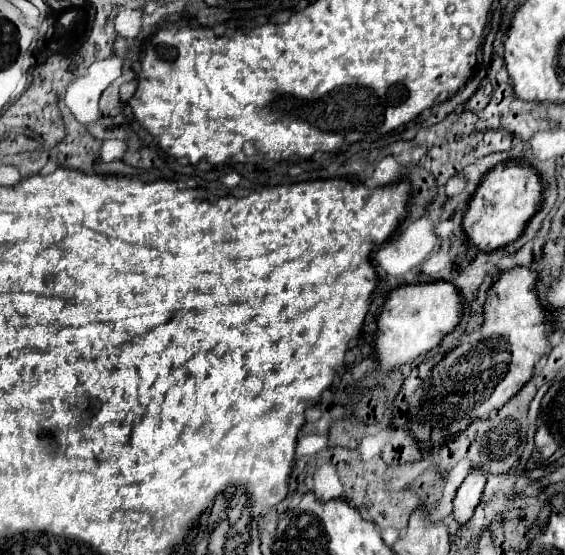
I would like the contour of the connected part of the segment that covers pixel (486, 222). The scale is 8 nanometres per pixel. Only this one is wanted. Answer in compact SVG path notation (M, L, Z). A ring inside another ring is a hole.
M508 160L494 166L480 188L468 202L462 218L462 230L472 246L482 252L494 252L510 242L514 242L526 228L528 220L536 214L542 200L542 182L528 160Z

